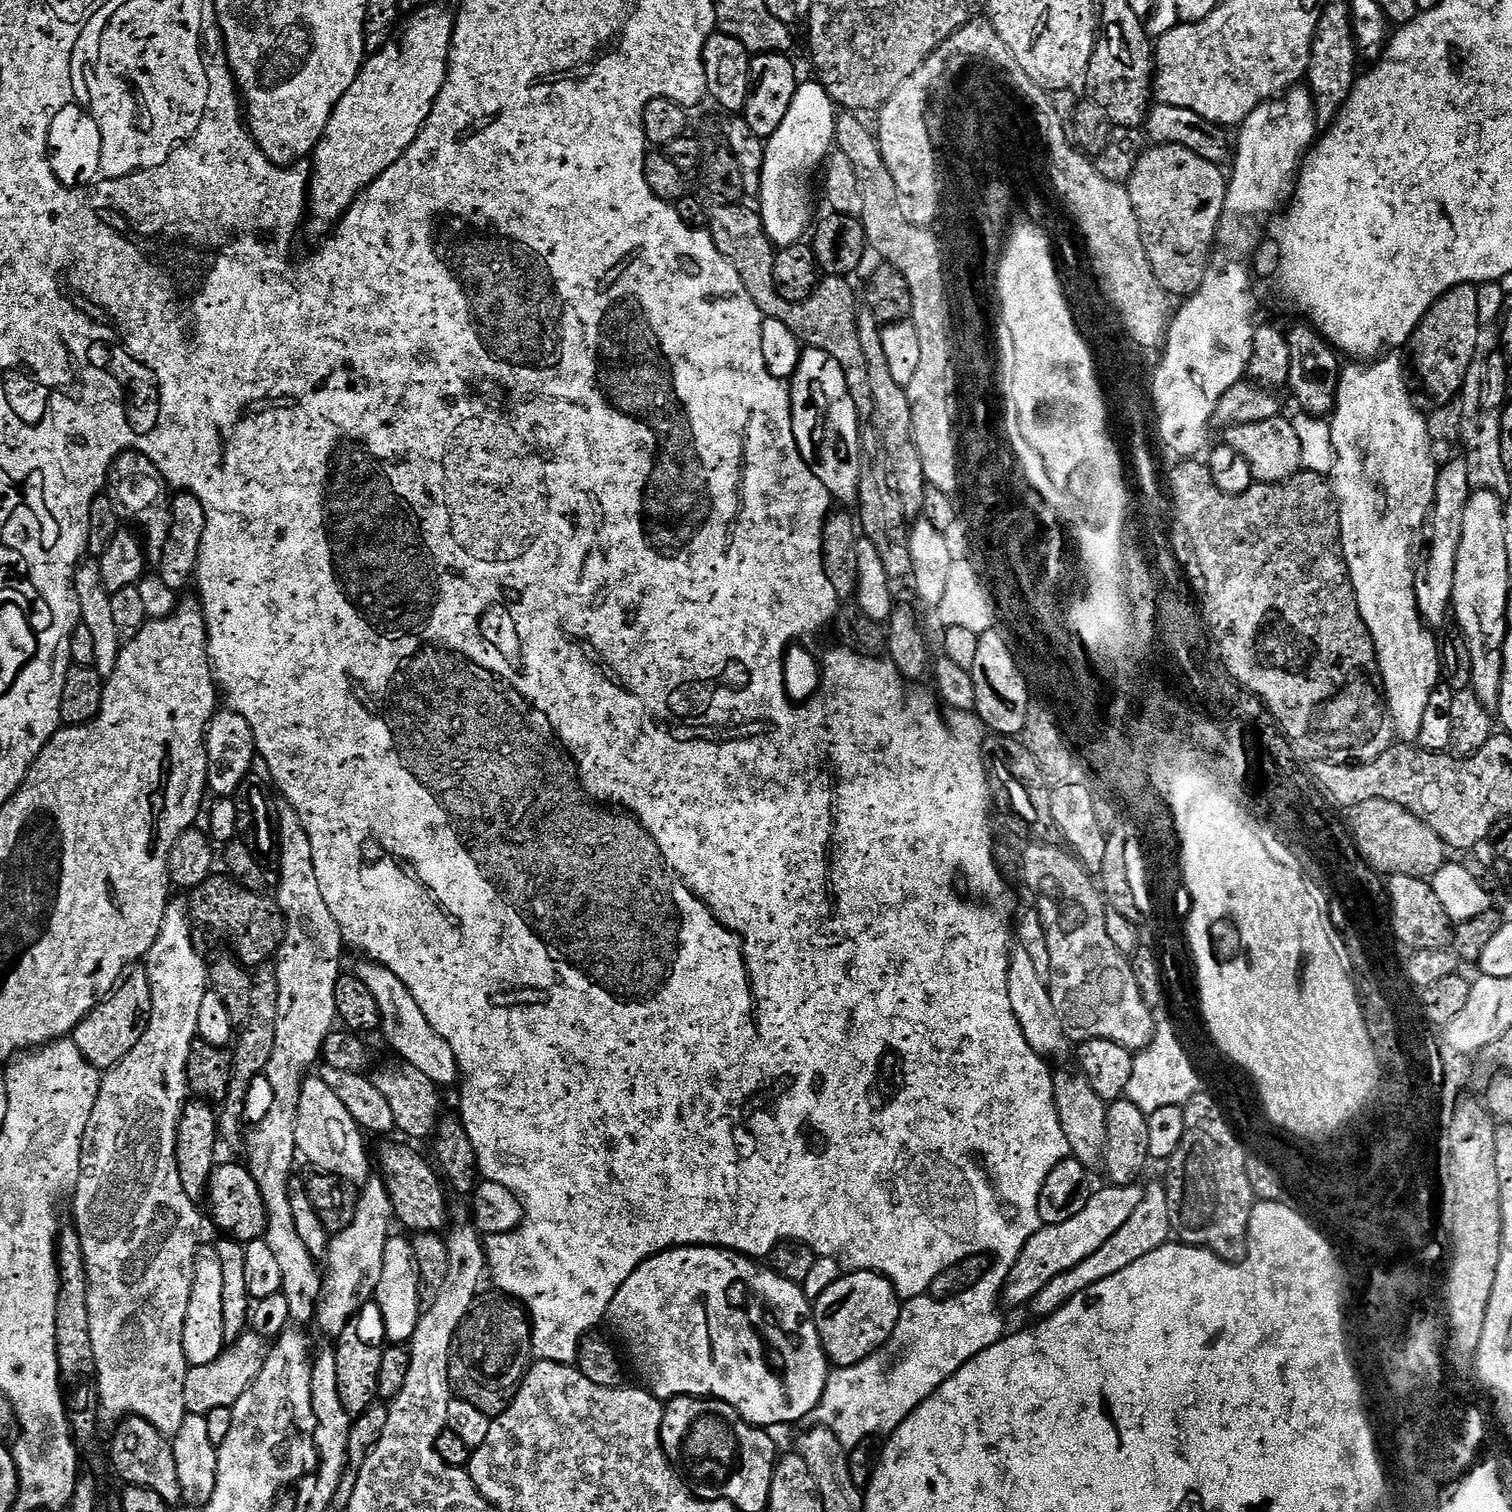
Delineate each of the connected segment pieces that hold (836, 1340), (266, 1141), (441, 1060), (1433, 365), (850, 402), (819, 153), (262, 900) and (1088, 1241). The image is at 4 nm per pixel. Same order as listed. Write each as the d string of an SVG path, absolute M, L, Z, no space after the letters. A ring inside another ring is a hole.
M855 1270L849 1271L847 1274L841 1275L838 1282L834 1282L834 1286L830 1286L830 1290L826 1290L826 1294L822 1294L814 1301L814 1319L816 1322L816 1329L818 1330L818 1338L824 1347L824 1355L827 1356L829 1365L837 1368L853 1367L856 1363L862 1362L864 1359L873 1355L877 1351L879 1344L888 1344L892 1338L892 1331L895 1330L895 1324L899 1322L899 1312L901 1308L901 1299L897 1296L892 1281L880 1275L879 1272L858 1272Z
M268 1060L262 1074L272 1092L272 1105L269 1106L268 1113L261 1118L260 1125L248 1137L243 1137L243 1159L246 1161L248 1173L258 1184L264 1212L268 1216L268 1225L264 1227L262 1239L266 1242L270 1254L274 1254L274 1262L282 1278L282 1291L290 1306L292 1320L298 1322L313 1315L320 1298L322 1283L322 1272L318 1267L317 1257L312 1256L310 1250L306 1250L306 1242L302 1242L298 1229L294 1226L293 1211L290 1210L288 1179L292 1176L292 1163L298 1160L294 1126L300 1080L293 1076L272 1076L271 1060Z
M363 963L354 968L354 974L363 982L366 990L370 990L372 1000L380 1015L379 1031L384 1032L389 1046L404 1059L401 1061L407 1067L422 1070L422 1074L426 1074L426 1078L430 1078L430 1082L434 1082L437 1086L452 1083L455 1085L458 1080L458 1069L454 1052L450 1050L450 1044L432 1029L430 1022L426 1022L422 1010L414 1002L410 992L406 990L406 986L402 986L402 982L398 982L398 978L394 978L394 974L390 974L378 963Z
M1459 284L1444 292L1429 306L1420 325L1412 331L1406 351L1412 359L1410 376L1421 409L1431 410L1453 403L1464 387L1466 370L1470 370L1482 327L1476 309L1476 289L1474 284Z
M805 347L800 354L796 372L790 381L792 393L792 429L794 442L814 478L826 486L833 501L840 506L852 506L859 501L860 426L854 398L846 386L846 374L830 354Z
M818 80L801 81L774 134L765 141L760 168L758 215L764 232L777 249L805 239L812 219L812 176L825 163L835 141L836 108Z
M213 874L187 893L186 912L193 925L209 928L225 940L237 960L245 966L259 966L275 957L282 939L282 917L267 895L251 892L227 875Z
M1139 1183L1104 1186L1101 1192L1093 1191L1089 1195L1086 1210L1082 1210L1082 1214L1074 1214L1070 1222L1040 1227L1028 1239L1026 1246L1019 1249L1016 1264L1004 1285L1003 1299L1008 1299L1012 1304L1027 1305L1051 1280L1058 1278L1058 1274L1086 1262L1094 1250L1099 1250L1109 1238L1114 1238L1114 1234L1126 1226L1130 1214L1134 1214L1143 1197L1144 1188Z

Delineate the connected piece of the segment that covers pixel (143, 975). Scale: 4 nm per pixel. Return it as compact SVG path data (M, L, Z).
M140 962L129 964L119 982L108 991L108 995L89 1010L82 1022L78 1022L70 1038L90 1066L97 1070L107 1070L122 1062L122 1058L126 1058L126 1054L138 1046L151 1013L152 991L148 969Z

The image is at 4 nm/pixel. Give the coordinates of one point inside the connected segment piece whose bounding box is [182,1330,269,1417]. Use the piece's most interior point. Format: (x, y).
(219, 1384)

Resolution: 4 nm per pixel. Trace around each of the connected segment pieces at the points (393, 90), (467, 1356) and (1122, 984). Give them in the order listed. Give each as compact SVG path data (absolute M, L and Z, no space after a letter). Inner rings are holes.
M428 2L409 16L412 17L393 31L388 43L379 52L371 53L360 65L360 72L354 78L350 90L346 90L346 94L342 94L336 104L316 151L310 157L312 168L310 167L306 191L312 221L308 228L316 236L323 237L329 229L339 224L353 200L388 171L390 166L394 166L398 158L404 157L404 151L424 129L424 123L436 104L445 77L448 76L448 47L452 44L453 13L447 12L440 4Z
M485 1295L472 1305L472 1309L454 1334L448 1355L448 1383L451 1391L459 1399L470 1402L470 1406L478 1406L478 1410L482 1410L482 1414L490 1418L501 1416L508 1408L516 1389L520 1387L520 1381L526 1371L526 1363L524 1364L523 1358L520 1357L520 1351L523 1348L525 1351L526 1345L532 1339L532 1325L525 1309L511 1298L495 1295Z
M1046 932L1050 946L1050 974L1046 981L1054 1014L1069 1041L1106 1039L1135 1054L1148 1047L1157 1021L1142 1000L1131 966L1110 942L1110 934L1102 940L1064 942L1060 934Z

